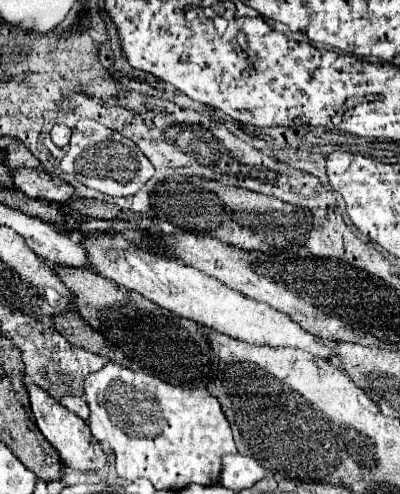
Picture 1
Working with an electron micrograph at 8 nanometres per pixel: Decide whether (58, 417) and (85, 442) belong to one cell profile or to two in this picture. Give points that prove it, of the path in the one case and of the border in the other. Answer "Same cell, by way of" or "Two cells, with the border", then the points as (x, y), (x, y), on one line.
Same cell, by way of (68, 435)

